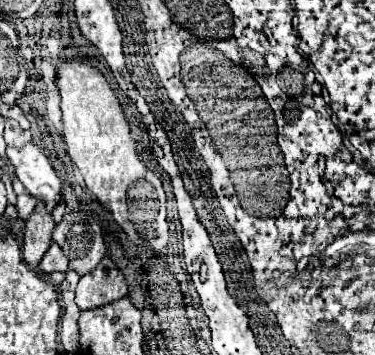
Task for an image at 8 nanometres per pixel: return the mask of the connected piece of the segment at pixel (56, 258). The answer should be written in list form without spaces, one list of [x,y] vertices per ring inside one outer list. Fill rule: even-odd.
[[[53,242],[51,248],[45,252],[39,268],[41,268],[43,274],[51,274],[51,272],[65,272],[65,270],[67,270],[67,264],[69,264],[67,256],[65,256],[65,254],[61,252],[61,248]]]

